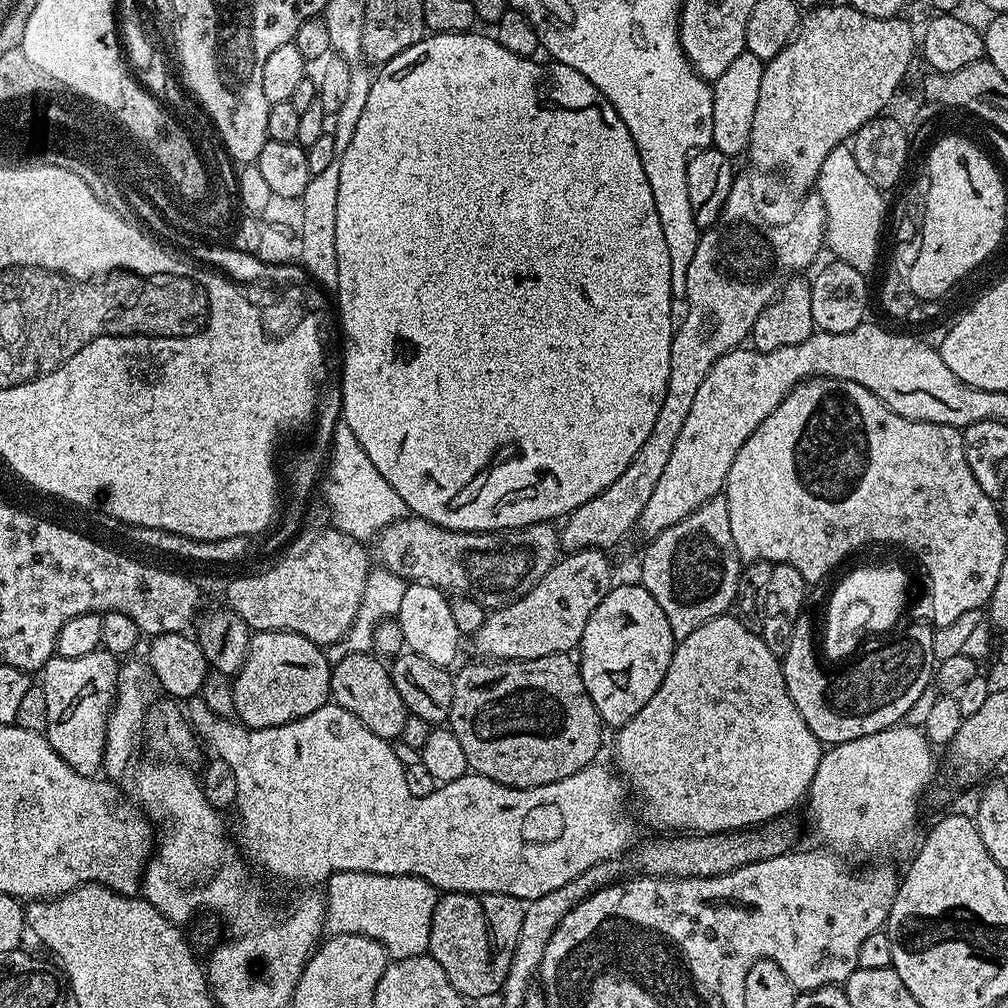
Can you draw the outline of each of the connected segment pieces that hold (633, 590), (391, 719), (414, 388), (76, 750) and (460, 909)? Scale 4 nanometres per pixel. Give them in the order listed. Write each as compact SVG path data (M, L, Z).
M617 583L598 602L578 645L578 663L586 694L605 725L630 722L662 686L677 646L666 613L643 584Z
M372 652L341 655L340 659L332 664L330 696L334 703L342 706L342 710L354 714L354 718L358 718L358 722L362 722L366 730L389 742L400 737L402 726L406 726L406 718L410 715L394 686L389 665L383 664Z
M428 34L414 46L402 50L402 54L385 62L379 69L380 77L377 75L372 81L370 94L366 98L366 110L362 110L362 118L358 118L352 141L339 157L336 245L340 265L334 295L336 304L340 307L340 328L344 331L344 381L340 384L338 400L342 405L342 422L354 430L354 438L358 438L370 462L374 462L378 474L382 474L382 478L386 478L386 482L398 490L398 498L402 498L405 509L413 517L455 532L505 532L508 528L525 528L531 524L556 522L556 519L559 521L567 517L569 512L582 506L582 502L590 502L590 498L602 494L602 490L606 490L606 486L615 482L626 470L626 466L634 462L634 454L638 454L638 450L642 450L642 442L650 438L654 430L654 418L658 418L658 410L662 410L662 398L666 398L674 331L674 297L670 286L670 254L666 250L666 238L662 235L662 222L658 218L642 153L608 97L575 67L563 62L535 64L535 59L510 54L510 50L496 43L491 35L476 35Z
M103 650L82 654L82 658L54 655L43 666L48 741L52 749L83 776L95 777L104 767L108 713L116 698L120 666L117 657Z
M445 892L437 899L427 955L446 970L446 978L461 996L495 997L499 993L514 958L514 946L518 946L525 907L525 901L501 892Z

